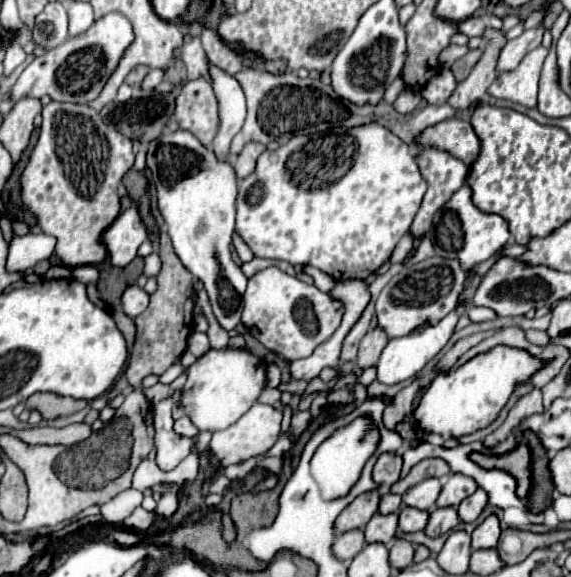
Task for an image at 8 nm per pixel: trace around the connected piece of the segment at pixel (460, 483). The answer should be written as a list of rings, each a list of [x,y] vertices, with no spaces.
[[[452,474],[450,480],[444,484],[436,506],[446,508],[446,506],[458,506],[466,496],[470,496],[478,486],[474,484],[474,480],[470,480],[468,476],[462,474]]]

